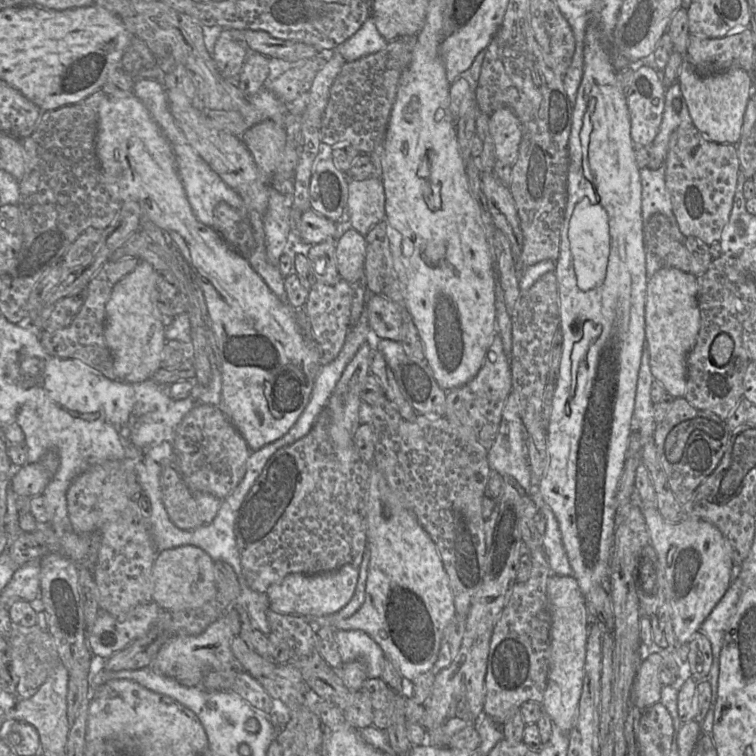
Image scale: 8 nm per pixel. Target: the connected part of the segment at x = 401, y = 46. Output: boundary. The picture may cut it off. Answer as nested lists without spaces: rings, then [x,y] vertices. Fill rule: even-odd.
[[[405,35],[387,43],[387,46],[374,54],[361,57],[352,62],[345,62],[335,78],[320,127],[322,144],[331,148],[353,147],[361,153],[370,154],[376,168],[375,176],[381,176],[381,159],[383,143],[388,127],[390,114],[394,105],[402,73],[408,68],[412,52],[417,42],[416,35]]]

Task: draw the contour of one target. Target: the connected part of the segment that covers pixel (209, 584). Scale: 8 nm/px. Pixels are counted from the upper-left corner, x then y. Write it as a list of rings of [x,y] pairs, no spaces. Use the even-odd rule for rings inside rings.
[[[192,545],[159,552],[152,568],[152,601],[163,611],[193,609],[209,602],[217,593],[214,563],[205,551]]]

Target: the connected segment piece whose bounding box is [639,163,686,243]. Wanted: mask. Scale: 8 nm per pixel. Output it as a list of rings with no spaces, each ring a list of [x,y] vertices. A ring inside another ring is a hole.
[[[665,163],[656,170],[648,167],[642,168],[639,173],[642,186],[641,210],[644,224],[653,214],[663,214],[670,221],[672,237],[684,243],[686,236],[679,230],[677,220],[672,211],[670,195],[666,189]]]

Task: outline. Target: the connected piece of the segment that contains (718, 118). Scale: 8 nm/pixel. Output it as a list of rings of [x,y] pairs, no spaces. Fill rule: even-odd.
[[[686,57],[677,83],[695,128],[710,141],[736,145],[741,138],[744,114],[753,93],[751,73],[731,68],[713,75],[701,75]]]

